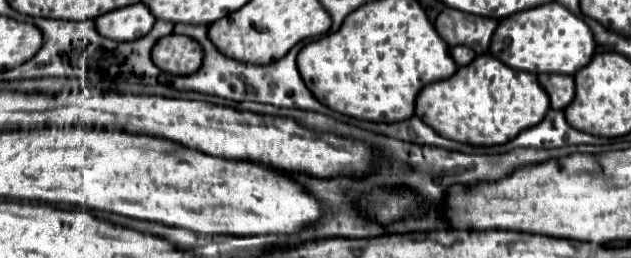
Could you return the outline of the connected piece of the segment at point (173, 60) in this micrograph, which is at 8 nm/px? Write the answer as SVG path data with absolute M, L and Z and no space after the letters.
M185 35L161 37L153 47L153 63L173 75L191 75L203 65L203 49L197 41Z

